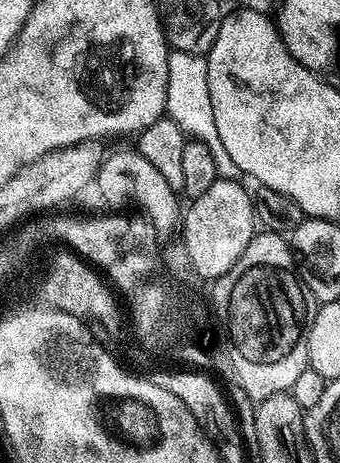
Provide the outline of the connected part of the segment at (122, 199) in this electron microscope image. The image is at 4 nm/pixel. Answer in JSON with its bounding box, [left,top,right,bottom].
[96,150,183,234]

